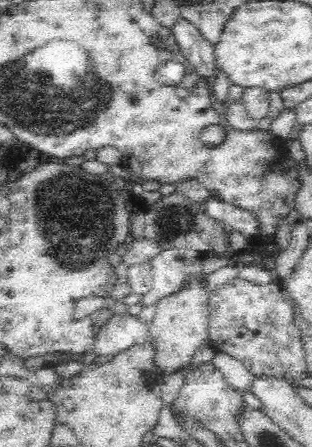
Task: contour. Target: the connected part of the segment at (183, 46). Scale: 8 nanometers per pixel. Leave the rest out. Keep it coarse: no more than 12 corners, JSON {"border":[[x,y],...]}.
{"border":[[183,18],[172,29],[178,48],[208,85],[217,74],[213,44]]}

